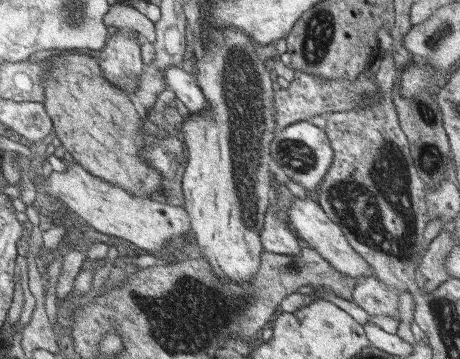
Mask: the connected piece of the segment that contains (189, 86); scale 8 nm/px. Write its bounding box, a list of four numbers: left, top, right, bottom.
[163,66,208,116]

